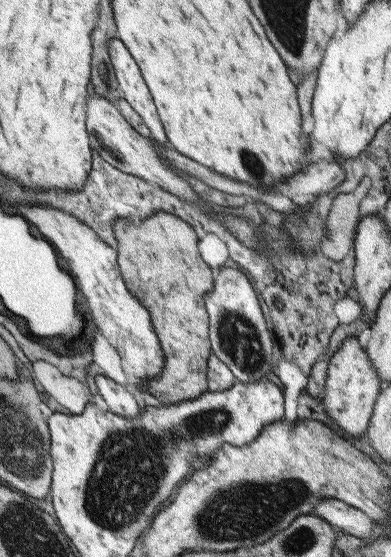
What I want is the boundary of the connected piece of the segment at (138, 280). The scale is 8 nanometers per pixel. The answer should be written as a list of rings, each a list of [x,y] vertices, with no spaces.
[[[157,211],[137,224],[119,219],[113,231],[120,269],[135,298],[147,307],[163,352],[163,368],[151,381],[145,382],[146,393],[162,404],[197,399],[208,392],[207,360],[213,352],[205,297],[214,289],[217,269],[203,262],[197,232],[173,214]]]

